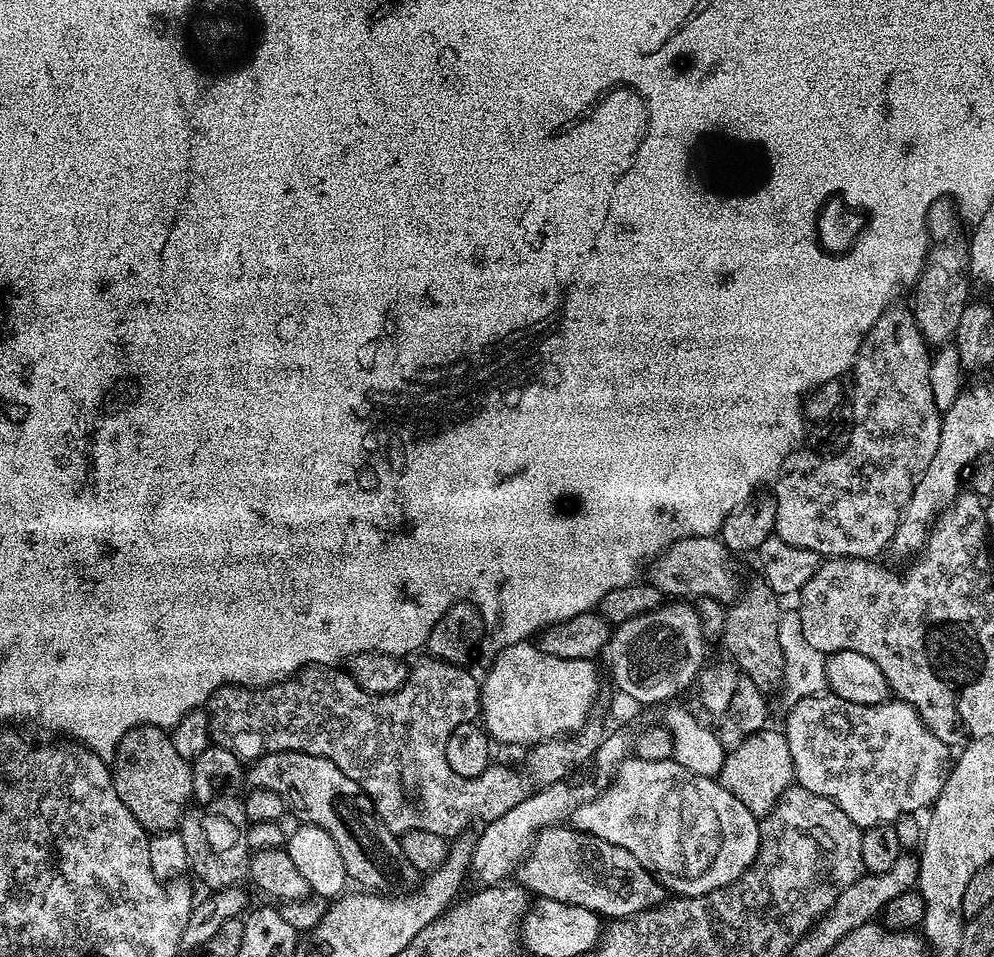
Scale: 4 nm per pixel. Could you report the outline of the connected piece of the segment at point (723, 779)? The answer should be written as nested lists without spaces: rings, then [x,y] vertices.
[[[769,726],[762,732],[756,732],[724,757],[724,765],[718,780],[724,787],[746,806],[757,818],[763,818],[776,809],[776,803],[784,797],[785,792],[793,787],[796,774],[794,762],[790,758],[790,746],[783,731]]]

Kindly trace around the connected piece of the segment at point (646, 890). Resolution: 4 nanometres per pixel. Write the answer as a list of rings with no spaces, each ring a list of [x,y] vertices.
[[[571,826],[546,828],[536,835],[532,851],[520,861],[514,876],[529,894],[582,906],[602,918],[637,916],[666,900],[664,885],[644,869],[630,850],[622,850],[622,846],[614,846],[589,832],[578,832]]]

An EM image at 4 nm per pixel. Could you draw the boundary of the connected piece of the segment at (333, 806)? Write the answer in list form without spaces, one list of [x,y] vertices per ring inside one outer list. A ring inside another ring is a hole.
[[[272,752],[251,761],[246,768],[246,780],[253,789],[265,788],[273,791],[284,800],[287,811],[300,821],[301,824],[313,824],[330,834],[334,846],[338,846],[338,854],[342,854],[342,862],[348,871],[348,879],[354,885],[373,894],[404,894],[415,889],[418,884],[416,867],[408,861],[402,850],[397,833],[391,832],[376,814],[372,799],[334,762],[321,756],[310,756],[305,752]]]

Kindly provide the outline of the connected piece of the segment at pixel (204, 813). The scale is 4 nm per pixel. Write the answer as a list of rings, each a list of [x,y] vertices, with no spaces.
[[[204,806],[195,812],[185,812],[180,822],[179,836],[186,848],[188,867],[208,890],[235,888],[240,879],[249,875],[250,843],[245,825],[228,816],[216,816],[215,807]]]

